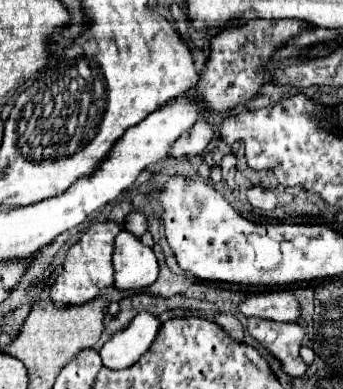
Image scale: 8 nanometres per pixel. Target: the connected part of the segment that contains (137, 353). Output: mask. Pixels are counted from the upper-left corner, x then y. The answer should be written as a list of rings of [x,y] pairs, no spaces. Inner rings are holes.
[[[140,313],[134,321],[118,331],[100,351],[102,363],[108,369],[126,369],[134,365],[152,345],[156,333],[160,329],[160,321],[150,313]]]

